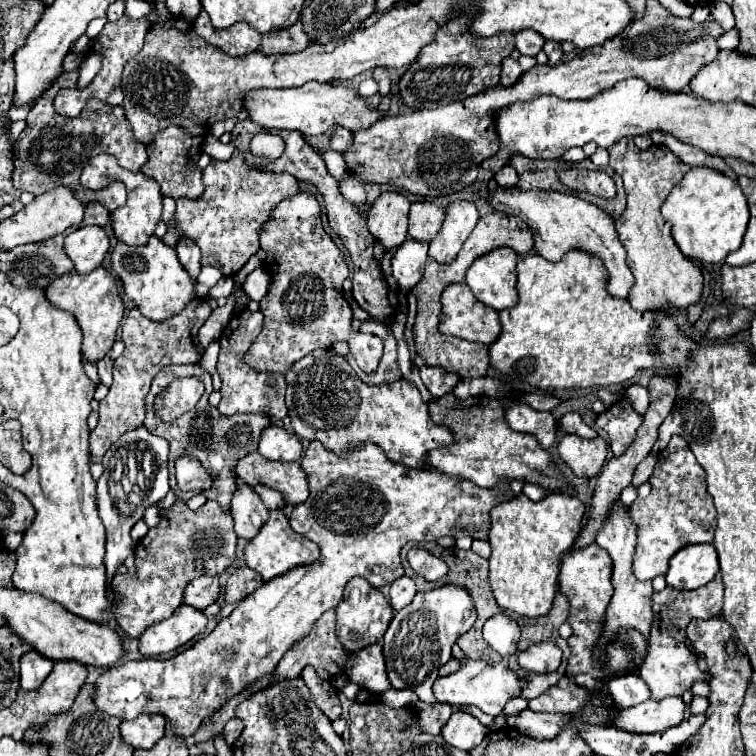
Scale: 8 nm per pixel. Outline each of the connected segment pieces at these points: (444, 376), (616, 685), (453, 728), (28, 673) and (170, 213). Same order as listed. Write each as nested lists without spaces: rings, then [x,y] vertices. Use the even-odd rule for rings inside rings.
[[[423,366],[421,378],[423,378],[423,382],[425,382],[425,386],[433,398],[441,398],[441,396],[453,392],[453,388],[459,382],[457,374],[451,374],[447,370],[437,368],[437,366]]]
[[[635,674],[611,678],[607,682],[607,688],[609,688],[617,708],[629,708],[629,706],[635,706],[635,704],[649,700],[649,690],[647,690],[645,682]]]
[[[453,712],[447,726],[443,728],[445,742],[459,750],[473,750],[485,736],[487,728],[475,716],[465,712]]]
[[[29,650],[21,658],[21,688],[35,690],[53,670],[53,662],[43,658],[37,650]]]
[[[163,198],[163,222],[175,226],[175,200],[171,198]]]

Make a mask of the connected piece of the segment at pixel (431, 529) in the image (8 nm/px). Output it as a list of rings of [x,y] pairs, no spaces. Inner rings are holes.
[[[311,442],[301,460],[301,468],[307,474],[311,494],[301,508],[303,516],[291,516],[289,522],[295,532],[317,542],[317,546],[321,548],[321,562],[293,568],[281,578],[265,582],[253,594],[243,598],[239,606],[229,616],[225,616],[211,634],[199,638],[191,648],[177,656],[165,660],[147,658],[141,662],[123,662],[105,670],[95,680],[93,694],[93,702],[101,712],[107,712],[109,716],[121,720],[133,720],[139,714],[163,714],[177,736],[191,736],[199,728],[203,718],[223,708],[229,696],[241,692],[261,674],[271,672],[283,658],[283,654],[291,648],[291,644],[307,636],[317,618],[343,600],[343,590],[351,578],[365,578],[375,588],[391,584],[393,580],[403,576],[399,552],[409,540],[425,542],[439,540],[443,536],[457,539],[475,534],[479,530],[489,532],[489,512],[497,504],[513,498],[509,482],[499,482],[499,486],[493,488],[479,488],[465,478],[455,478],[437,470],[429,472],[395,464],[387,460],[387,456],[375,444],[363,444],[361,448],[349,454],[349,460],[343,460],[331,450],[325,450],[321,442]]]

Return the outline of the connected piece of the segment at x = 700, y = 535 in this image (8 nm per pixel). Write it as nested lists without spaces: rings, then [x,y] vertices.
[[[681,436],[673,438],[673,442],[657,454],[655,472],[649,482],[653,486],[651,494],[647,498],[637,498],[629,508],[629,514],[639,528],[637,552],[633,558],[633,574],[639,580],[651,580],[665,574],[671,556],[677,550],[689,544],[713,542],[715,532],[715,506],[705,488],[705,470]]]

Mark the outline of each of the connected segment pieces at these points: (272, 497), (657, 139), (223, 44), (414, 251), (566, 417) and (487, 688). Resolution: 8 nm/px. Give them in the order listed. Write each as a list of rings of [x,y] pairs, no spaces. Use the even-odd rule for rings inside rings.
[[[257,485],[253,487],[253,490],[260,496],[263,503],[270,509],[275,510],[282,508],[285,500],[282,494],[269,487]]]
[[[651,132],[651,140],[653,140],[655,144],[663,144],[663,146],[667,146],[669,150],[673,150],[673,152],[675,152],[685,164],[689,164],[689,166],[711,166],[711,168],[719,168],[719,172],[725,172],[727,176],[731,174],[733,178],[737,178],[737,176],[731,172],[731,168],[725,164],[723,158],[711,156],[711,154],[707,154],[707,152],[695,148],[695,146],[683,144],[683,142],[679,142],[677,138],[673,138],[673,136],[665,134],[665,132]]]
[[[201,12],[199,18],[193,22],[193,28],[207,44],[213,44],[229,56],[245,56],[249,52],[259,50],[261,46],[261,34],[245,22],[237,22],[235,26],[225,30],[215,30],[211,26],[209,16]]]
[[[405,240],[393,256],[393,276],[397,278],[401,290],[411,290],[423,276],[425,262],[427,262],[427,242]]]
[[[567,412],[567,414],[563,414],[561,420],[559,420],[559,428],[561,428],[563,432],[567,432],[567,434],[579,434],[579,436],[583,436],[583,438],[595,438],[595,436],[597,436],[597,432],[593,432],[593,428],[589,428],[589,426],[581,420],[581,416],[579,416],[577,412]]]
[[[455,643],[452,647],[452,656],[461,662],[461,668],[449,676],[437,678],[433,684],[433,694],[439,702],[461,706],[461,704],[475,704],[489,716],[503,714],[503,708],[509,700],[521,696],[523,690],[523,676],[515,674],[505,660],[499,662],[487,662],[487,660],[473,660],[463,654],[463,650]]]

